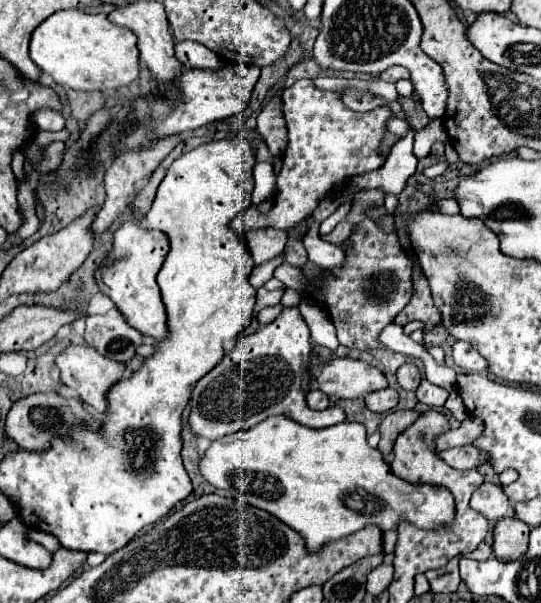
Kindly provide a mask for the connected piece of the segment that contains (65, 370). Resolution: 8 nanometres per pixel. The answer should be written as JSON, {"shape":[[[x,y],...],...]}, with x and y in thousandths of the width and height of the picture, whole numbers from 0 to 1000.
{"shape":[[[146,572],[146,575],[128,575],[120,585],[113,585],[105,592],[105,609],[113,615],[113,632],[139,645],[146,652],[146,658],[168,672],[183,688],[194,688],[198,682],[198,652],[201,645],[220,635],[231,622],[238,622],[238,612],[227,599],[213,599],[213,595],[201,595],[194,589],[187,589],[183,582],[176,582],[172,575],[161,575],[161,572]]]}

